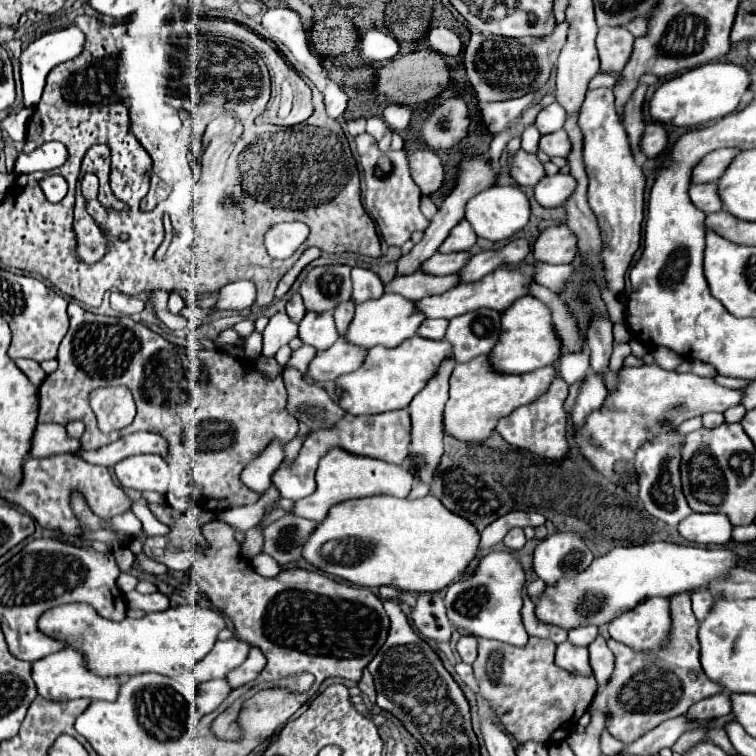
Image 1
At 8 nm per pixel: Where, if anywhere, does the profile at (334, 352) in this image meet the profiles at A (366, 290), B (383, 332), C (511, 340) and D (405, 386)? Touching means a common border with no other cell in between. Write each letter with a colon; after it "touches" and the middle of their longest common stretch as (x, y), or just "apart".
A: apart
B: touches (353, 344)
C: apart
D: touches (354, 369)

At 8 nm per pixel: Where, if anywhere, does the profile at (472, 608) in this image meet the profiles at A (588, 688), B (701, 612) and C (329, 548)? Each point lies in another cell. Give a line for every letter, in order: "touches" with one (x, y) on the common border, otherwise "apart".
A: touches (503, 642)
B: apart
C: touches (452, 583)

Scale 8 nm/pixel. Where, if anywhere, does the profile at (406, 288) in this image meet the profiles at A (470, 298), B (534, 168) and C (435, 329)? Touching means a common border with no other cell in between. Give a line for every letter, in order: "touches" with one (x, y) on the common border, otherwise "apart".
A: touches (435, 294)
B: apart
C: apart

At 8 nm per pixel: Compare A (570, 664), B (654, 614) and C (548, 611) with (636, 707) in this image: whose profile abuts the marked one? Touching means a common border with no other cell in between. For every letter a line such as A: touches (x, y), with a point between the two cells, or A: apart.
A: apart
B: touches (650, 650)
C: touches (680, 593)

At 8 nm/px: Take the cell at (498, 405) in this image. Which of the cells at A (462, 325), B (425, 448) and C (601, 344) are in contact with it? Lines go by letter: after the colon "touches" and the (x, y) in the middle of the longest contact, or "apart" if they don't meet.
A: touches (472, 359)
B: touches (446, 399)
C: apart

